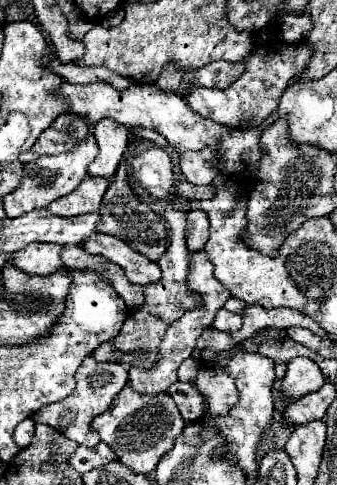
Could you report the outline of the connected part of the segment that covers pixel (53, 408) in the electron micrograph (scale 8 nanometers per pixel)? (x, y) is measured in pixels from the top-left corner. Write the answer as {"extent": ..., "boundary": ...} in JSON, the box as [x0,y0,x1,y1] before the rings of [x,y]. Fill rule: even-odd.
{"extent":[31,356,127,448],"boundary":[[[87,356],[87,360],[83,360],[83,364],[79,366],[79,372],[75,374],[75,380],[77,380],[77,386],[75,386],[75,392],[71,396],[67,396],[59,404],[43,406],[39,412],[35,412],[31,416],[31,420],[39,422],[39,424],[47,424],[51,428],[57,428],[69,440],[75,440],[77,444],[91,448],[91,446],[99,444],[99,436],[89,428],[89,424],[93,422],[95,416],[99,416],[101,412],[107,410],[111,400],[127,384],[127,370],[121,364],[97,362],[93,356]]]}

